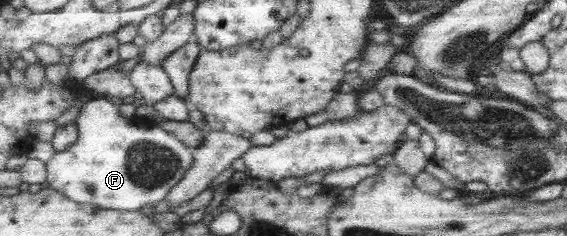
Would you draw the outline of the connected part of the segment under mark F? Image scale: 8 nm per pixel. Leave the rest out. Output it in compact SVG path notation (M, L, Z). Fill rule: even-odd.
M106 98L85 103L74 122L77 122L77 140L70 147L55 152L45 163L45 186L62 193L72 201L92 204L100 209L138 211L146 205L156 205L165 199L170 188L184 177L193 162L192 149L177 137L159 125L148 127L137 118L124 118L118 106Z

